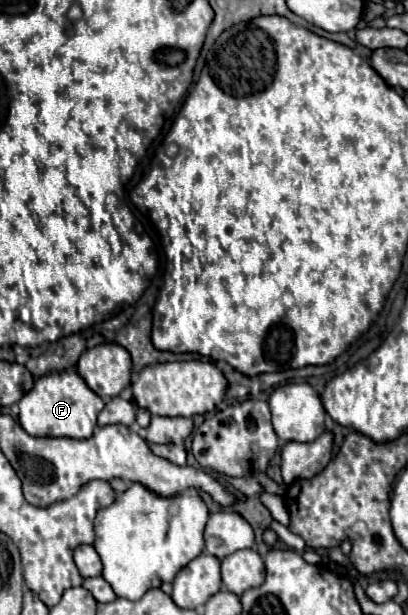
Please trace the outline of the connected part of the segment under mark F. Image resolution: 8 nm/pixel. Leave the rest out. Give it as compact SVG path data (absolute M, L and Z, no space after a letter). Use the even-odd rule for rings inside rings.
M49 373L35 381L35 387L19 401L19 423L33 437L87 439L93 435L103 399L93 393L77 373Z

